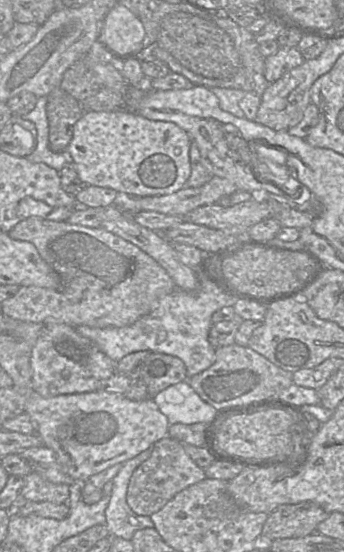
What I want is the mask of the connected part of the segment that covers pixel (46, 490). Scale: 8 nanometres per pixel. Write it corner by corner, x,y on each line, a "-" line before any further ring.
36,472
24,476
24,486
20,491
23,502
51,502
54,504
68,504
74,488
67,484
54,484

